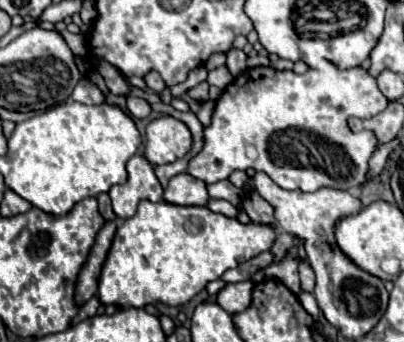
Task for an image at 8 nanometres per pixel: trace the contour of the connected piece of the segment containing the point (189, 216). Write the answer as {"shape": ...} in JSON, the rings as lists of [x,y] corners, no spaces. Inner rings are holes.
{"shape":[[[177,174],[169,180],[169,186],[163,194],[165,202],[147,202],[143,200],[137,208],[137,214],[123,220],[117,226],[113,244],[109,248],[107,260],[101,268],[99,276],[99,300],[103,306],[115,304],[117,308],[145,308],[147,304],[167,304],[167,306],[183,306],[195,294],[199,294],[209,282],[219,280],[225,270],[235,268],[261,252],[269,250],[275,238],[275,230],[271,226],[261,224],[241,224],[235,218],[225,218],[205,208],[209,196],[207,188],[201,180],[195,180],[189,174]]]}

